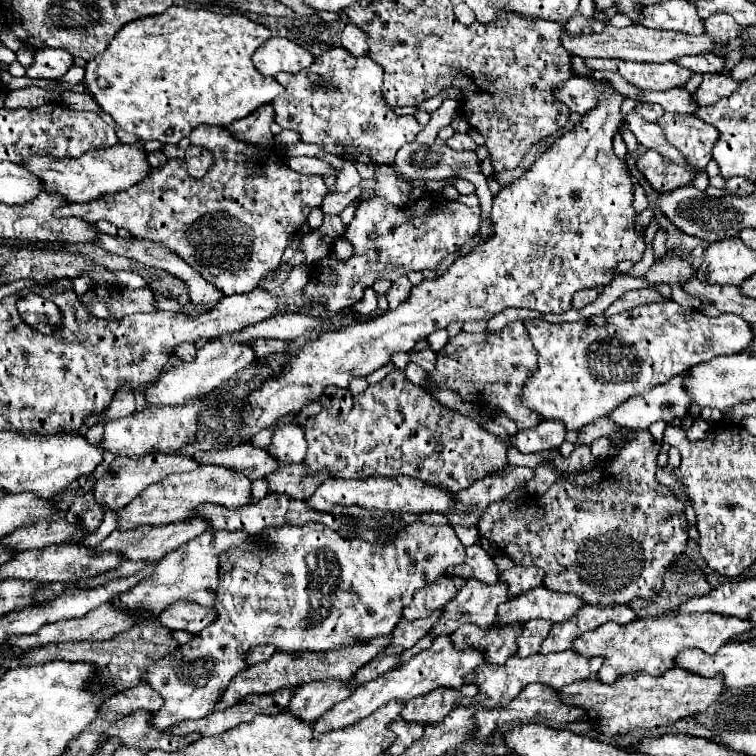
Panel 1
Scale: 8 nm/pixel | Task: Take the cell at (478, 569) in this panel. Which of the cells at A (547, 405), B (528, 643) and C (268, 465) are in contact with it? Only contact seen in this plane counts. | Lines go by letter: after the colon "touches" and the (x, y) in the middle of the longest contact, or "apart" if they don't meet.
A: apart
B: apart
C: apart

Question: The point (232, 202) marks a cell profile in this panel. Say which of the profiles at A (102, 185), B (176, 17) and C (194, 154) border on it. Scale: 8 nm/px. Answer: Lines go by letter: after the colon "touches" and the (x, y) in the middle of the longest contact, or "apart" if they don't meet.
A: touches (112, 192)
B: touches (205, 124)
C: touches (208, 168)

